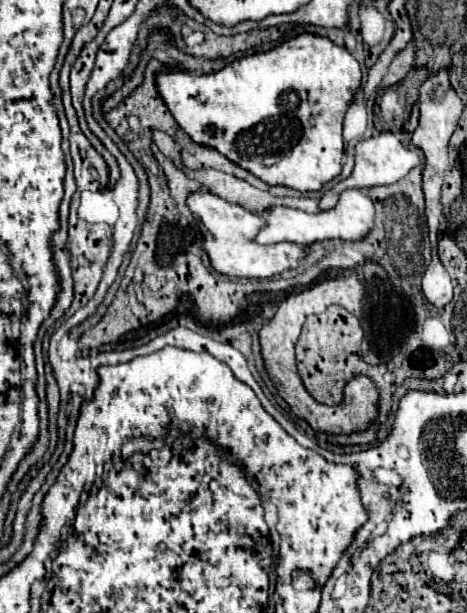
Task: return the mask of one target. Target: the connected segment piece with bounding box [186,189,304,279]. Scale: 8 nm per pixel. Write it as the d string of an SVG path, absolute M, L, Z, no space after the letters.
M198 189L186 199L188 209L192 211L198 229L202 233L204 251L210 257L214 271L230 277L254 277L264 279L278 275L290 267L296 267L304 257L304 247L296 243L276 243L276 245L256 245L254 237L264 225L262 217L246 211L240 205L230 205L224 199L208 193L206 189Z

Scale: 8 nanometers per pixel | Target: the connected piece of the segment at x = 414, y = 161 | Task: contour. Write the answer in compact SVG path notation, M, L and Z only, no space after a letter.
M382 131L382 133L376 133L372 135L370 139L364 139L356 145L356 165L354 165L354 171L348 179L340 181L338 185L334 185L330 189L330 193L326 193L324 201L330 203L330 199L336 203L338 201L338 195L344 191L344 189L362 189L362 187L376 187L376 185L390 185L390 183L396 183L400 181L402 177L408 175L410 169L414 169L416 165L420 163L420 157L406 149L390 131Z

